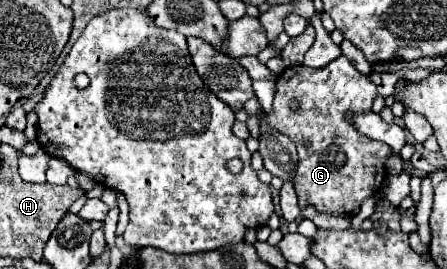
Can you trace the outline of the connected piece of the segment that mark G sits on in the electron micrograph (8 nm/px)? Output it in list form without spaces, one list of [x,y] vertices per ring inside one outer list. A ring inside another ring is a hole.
[[[339,56],[321,70],[291,66],[277,78],[273,108],[263,120],[267,126],[289,136],[299,148],[299,166],[293,186],[301,210],[313,206],[317,212],[327,214],[357,214],[361,202],[379,192],[387,176],[383,160],[387,160],[391,148],[359,134],[345,120],[347,112],[369,112],[375,98],[375,84],[359,74],[345,56]],[[293,100],[299,104],[295,112],[291,108]],[[303,140],[309,140],[311,146],[303,146]]]

